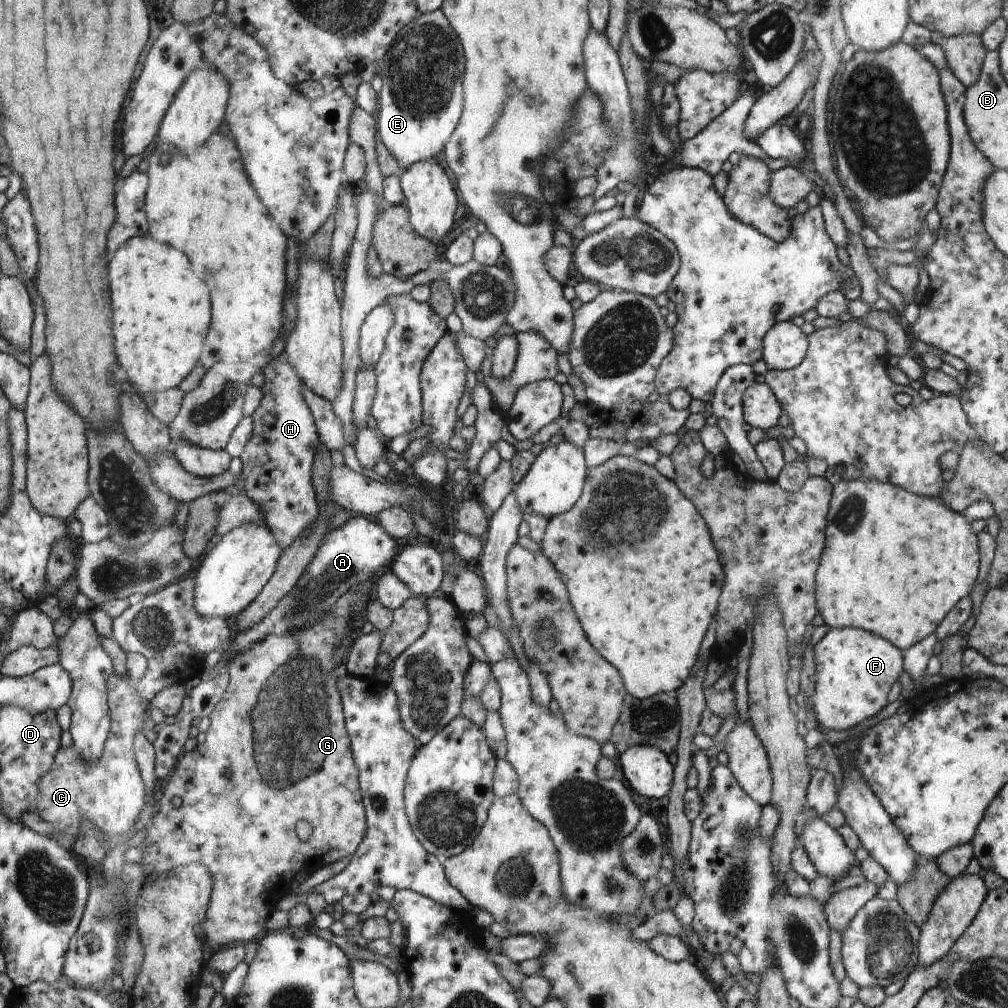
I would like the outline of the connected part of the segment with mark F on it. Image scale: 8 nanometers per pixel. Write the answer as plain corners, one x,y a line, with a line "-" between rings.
832,628
814,647
816,688
811,697
816,719
824,731
842,731
873,718
888,704
888,690
900,678
904,660
890,641
858,628

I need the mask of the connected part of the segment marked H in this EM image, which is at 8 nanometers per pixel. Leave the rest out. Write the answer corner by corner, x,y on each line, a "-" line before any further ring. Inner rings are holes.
282,354
261,366
263,398
252,418
252,438
240,454
246,496
259,506
264,521
272,528
285,551
319,518
317,492
312,488
312,460
319,436
314,414
306,405
302,389
306,387

